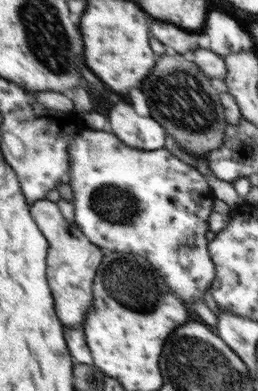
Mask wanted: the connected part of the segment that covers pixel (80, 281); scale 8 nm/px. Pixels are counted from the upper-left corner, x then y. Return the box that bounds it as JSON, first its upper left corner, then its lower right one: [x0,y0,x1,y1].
[29,198,104,329]

